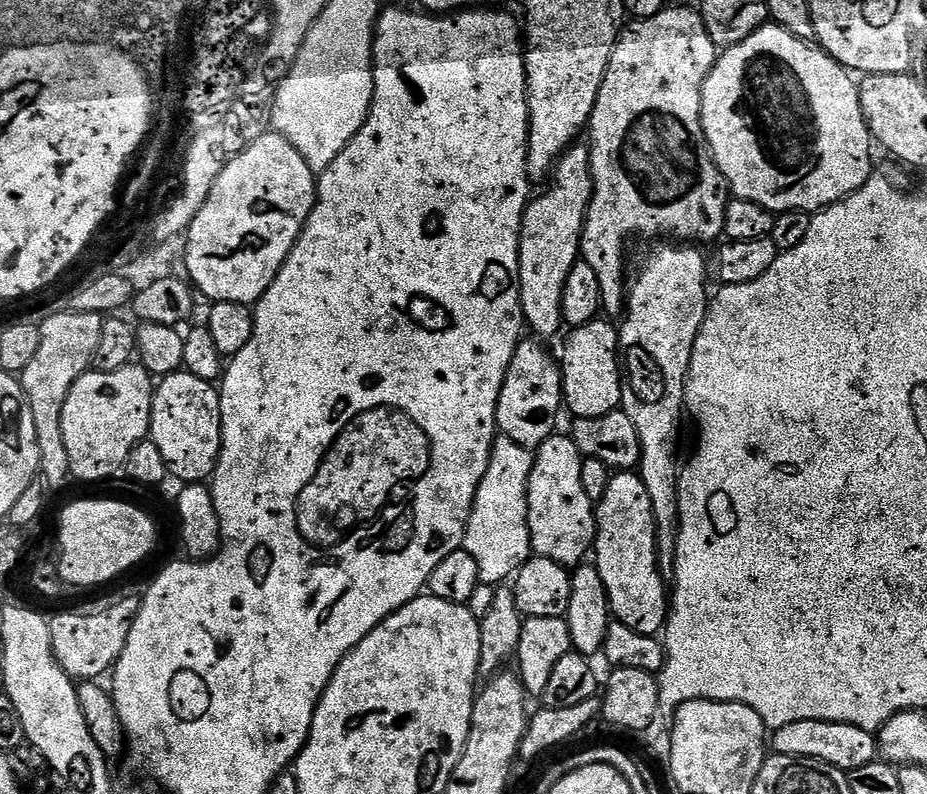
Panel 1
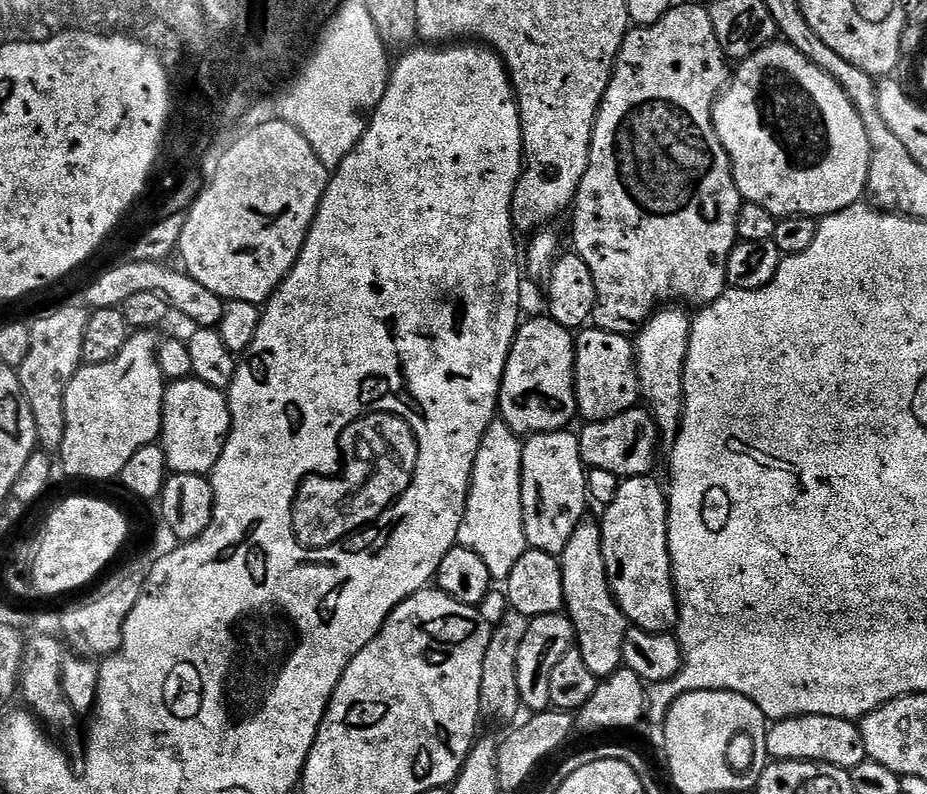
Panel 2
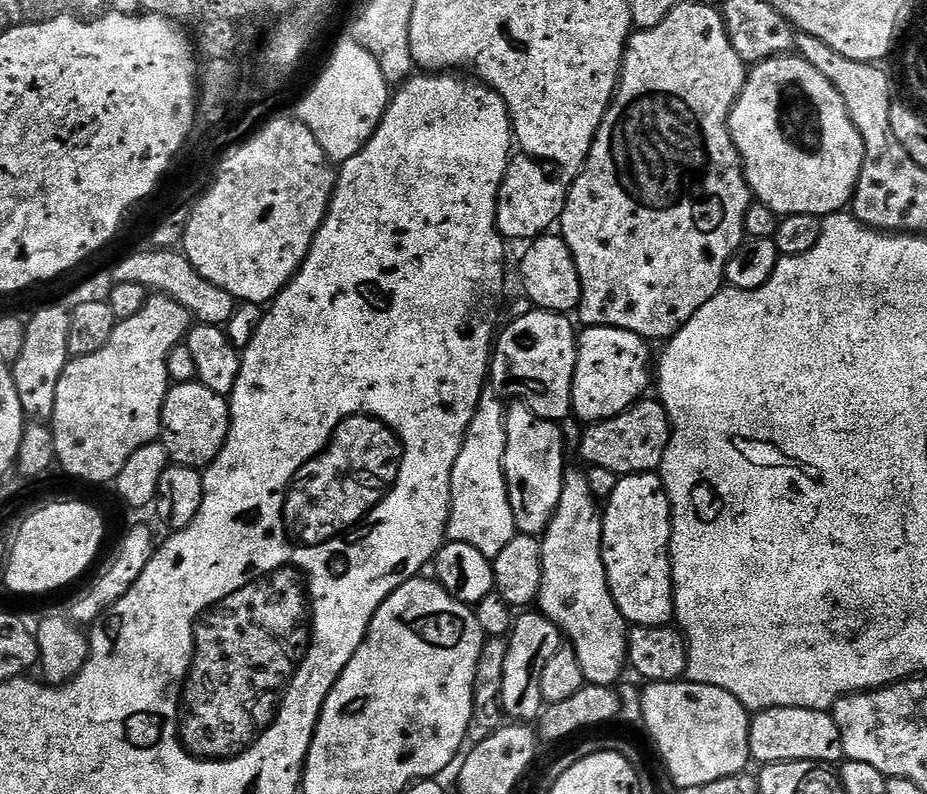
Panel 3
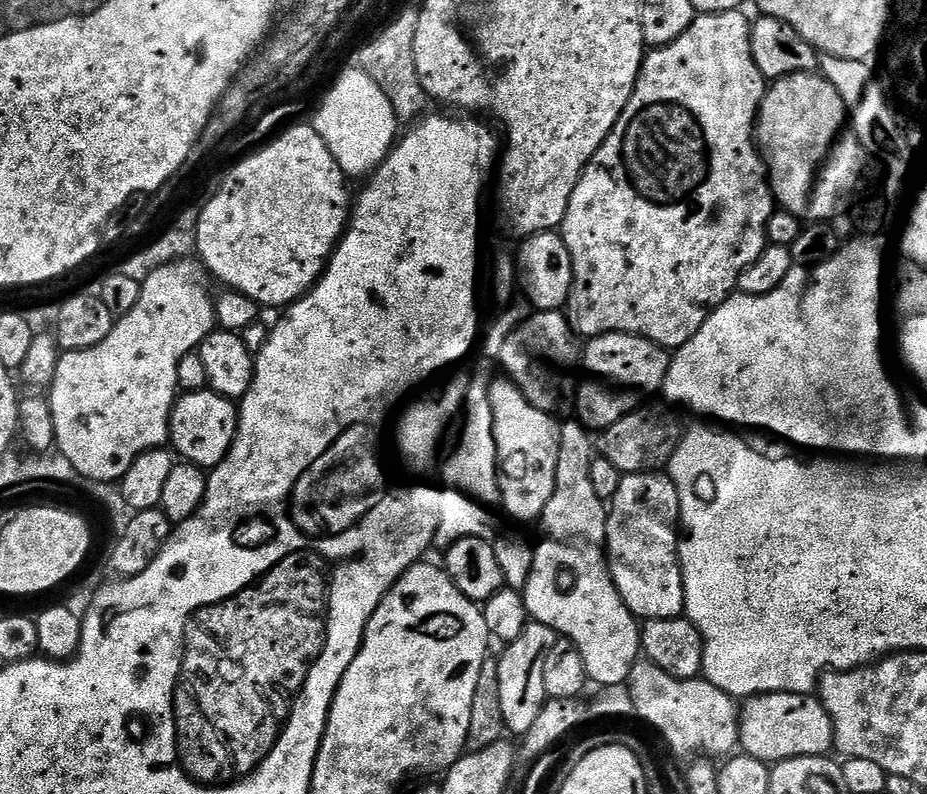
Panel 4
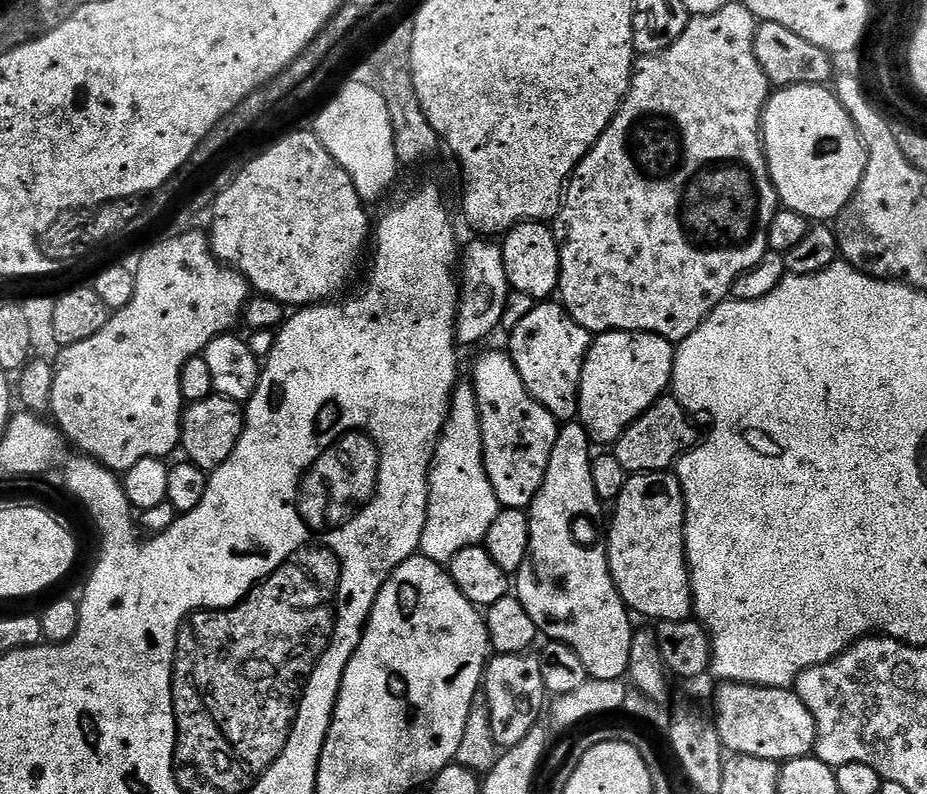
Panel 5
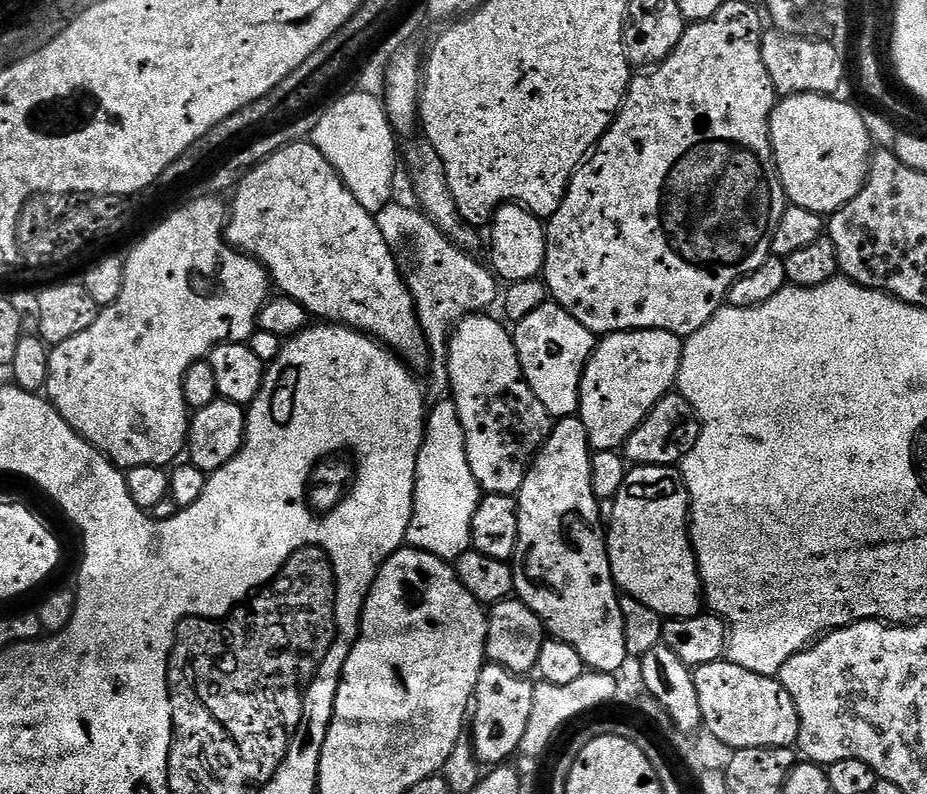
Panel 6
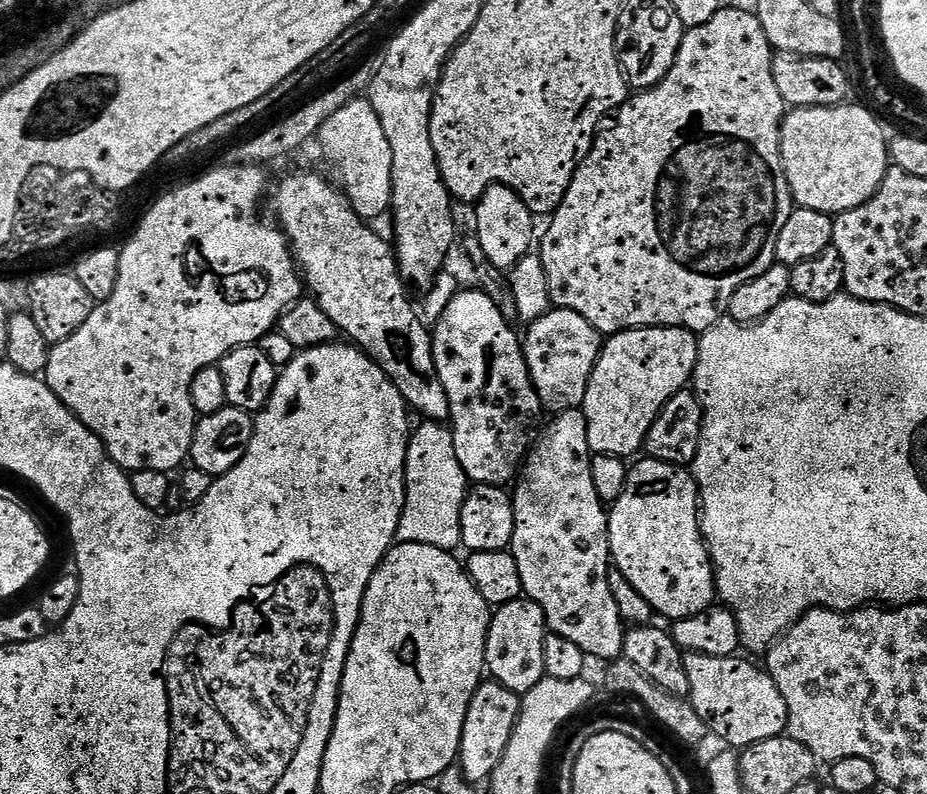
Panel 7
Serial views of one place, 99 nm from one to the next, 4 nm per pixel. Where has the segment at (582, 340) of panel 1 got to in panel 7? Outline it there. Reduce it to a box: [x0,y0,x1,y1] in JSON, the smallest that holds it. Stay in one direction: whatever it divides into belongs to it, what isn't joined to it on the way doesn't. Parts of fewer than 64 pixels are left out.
[582,328,699,458]

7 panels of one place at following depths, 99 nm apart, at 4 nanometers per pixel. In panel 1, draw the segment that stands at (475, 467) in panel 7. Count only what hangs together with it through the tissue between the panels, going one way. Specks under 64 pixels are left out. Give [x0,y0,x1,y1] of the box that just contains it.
[528,434,596,570]

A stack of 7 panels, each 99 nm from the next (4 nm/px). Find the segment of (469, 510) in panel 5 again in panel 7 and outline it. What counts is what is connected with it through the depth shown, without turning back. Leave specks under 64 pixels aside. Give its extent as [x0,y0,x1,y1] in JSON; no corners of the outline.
[396,420,470,552]

